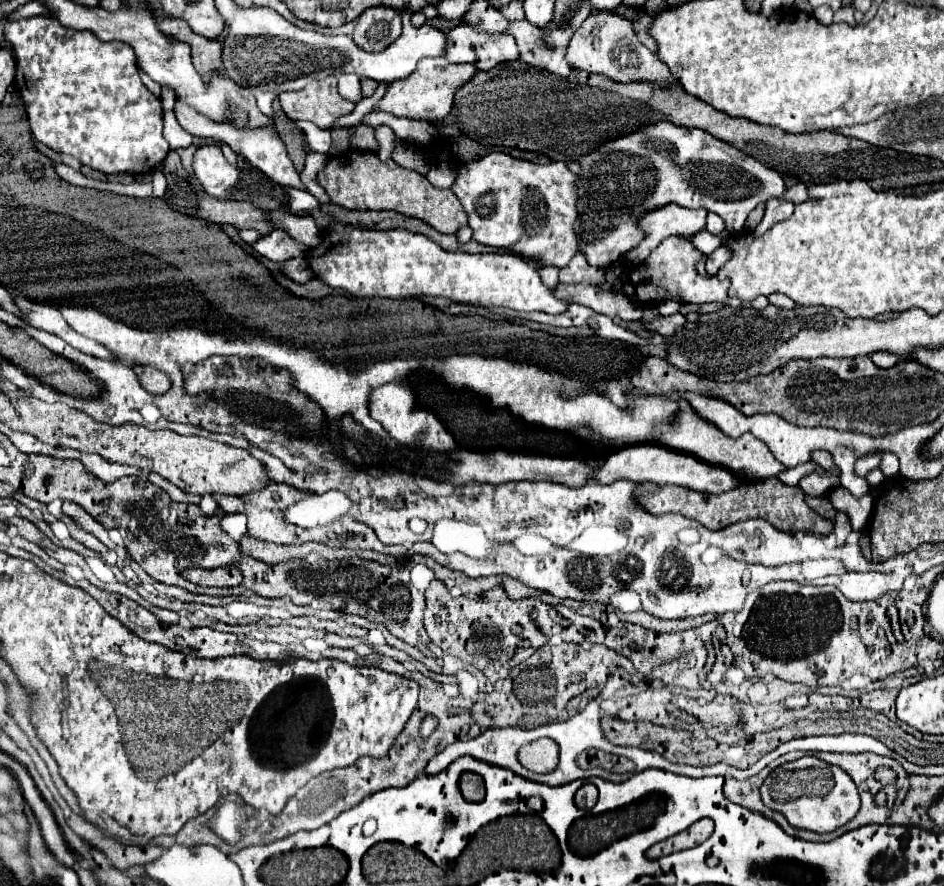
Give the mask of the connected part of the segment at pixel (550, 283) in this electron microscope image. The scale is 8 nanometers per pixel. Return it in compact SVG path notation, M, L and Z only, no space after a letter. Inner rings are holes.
M542 267L542 269L538 269L538 273L546 287L554 289L558 285L558 267Z

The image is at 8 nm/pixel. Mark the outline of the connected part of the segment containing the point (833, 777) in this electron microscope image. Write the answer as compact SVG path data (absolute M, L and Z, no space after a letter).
M812 755L776 767L764 779L760 795L762 803L772 811L782 813L792 827L814 833L836 831L838 827L846 825L860 809L860 797L854 781L838 765L828 765L826 761L818 761Z

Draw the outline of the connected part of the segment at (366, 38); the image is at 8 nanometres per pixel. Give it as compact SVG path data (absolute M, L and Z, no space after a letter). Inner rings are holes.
M392 7L366 9L354 27L354 43L364 51L378 53L394 43L402 33L400 13Z

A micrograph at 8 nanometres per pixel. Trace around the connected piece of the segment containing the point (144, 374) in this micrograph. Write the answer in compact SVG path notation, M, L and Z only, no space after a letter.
M132 365L132 369L138 375L140 385L148 393L152 393L152 395L164 395L170 389L172 381L170 381L170 377L164 371L156 369L156 367L150 367L150 365Z

